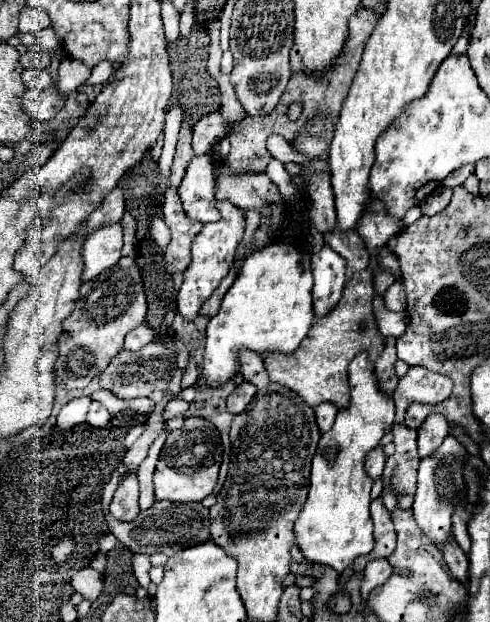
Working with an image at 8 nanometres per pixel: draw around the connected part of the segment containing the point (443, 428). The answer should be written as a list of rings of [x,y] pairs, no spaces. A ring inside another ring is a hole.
[[[431,414],[419,428],[417,428],[419,436],[417,436],[417,442],[419,442],[419,456],[425,458],[429,454],[433,454],[445,440],[445,436],[449,434],[449,428],[447,428],[447,420],[441,416],[441,414]]]

